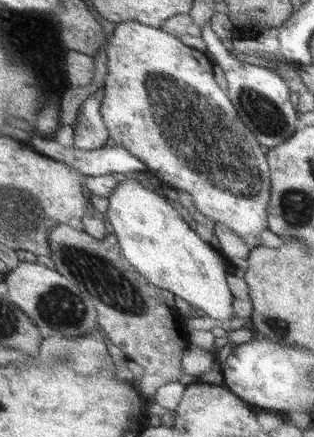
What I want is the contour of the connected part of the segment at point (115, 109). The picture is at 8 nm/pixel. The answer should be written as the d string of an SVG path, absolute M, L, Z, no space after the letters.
M135 20L118 23L114 32L110 35L107 46L107 69L108 76L105 79L106 96L102 105L102 114L106 121L106 126L110 129L111 138L119 146L129 148L143 163L147 164L149 171L157 177L162 183L165 183L176 191L183 190L193 197L193 201L199 211L203 212L209 219L215 223L223 223L229 227L235 235L241 239L250 239L253 246L253 239L260 237L260 233L269 229L268 207L271 201L271 169L268 154L263 151L263 144L257 136L247 127L247 124L241 119L238 108L229 99L228 92L223 91L213 73L213 64L205 52L198 51L182 43L179 38L163 31L161 28L151 27L147 24L136 22Z

